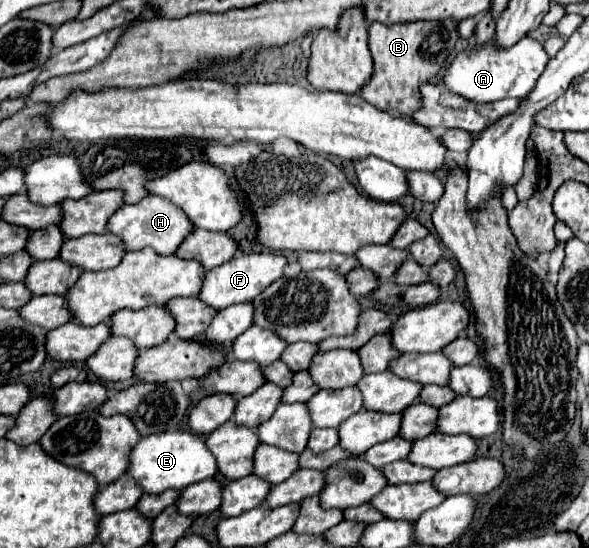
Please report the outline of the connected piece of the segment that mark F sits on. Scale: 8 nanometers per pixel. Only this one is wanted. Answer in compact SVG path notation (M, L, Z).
M274 252L238 254L226 264L216 266L210 272L206 272L206 280L198 298L202 302L208 302L208 306L216 306L218 310L232 304L240 304L240 302L250 302L252 298L256 298L262 290L266 290L272 282L276 282L282 276L286 264L288 260L284 254L274 254Z

